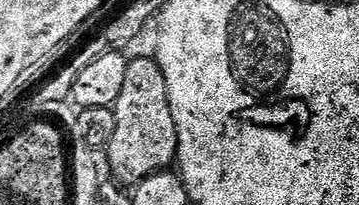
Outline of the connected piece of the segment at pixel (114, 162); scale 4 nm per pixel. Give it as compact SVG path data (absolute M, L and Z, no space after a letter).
M151 56L132 57L126 67L126 79L123 80L122 92L112 106L114 127L108 137L108 165L112 168L111 176L125 187L135 187L139 181L154 173L169 168L168 164L176 161L178 151L178 131L174 123L174 115L170 111L170 101L166 91L166 77L162 75L162 67Z

